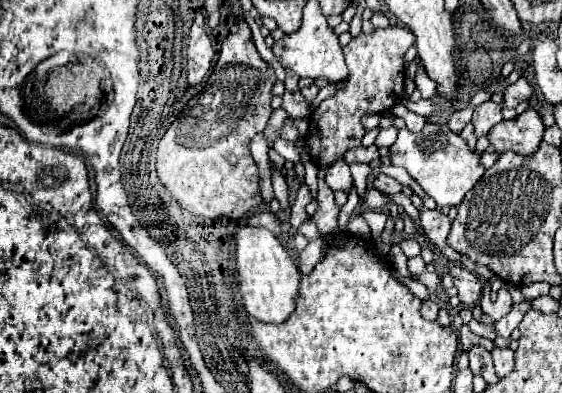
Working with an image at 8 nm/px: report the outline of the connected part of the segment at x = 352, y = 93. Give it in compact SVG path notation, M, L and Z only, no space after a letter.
M390 26L386 30L374 30L372 34L356 36L343 54L348 64L349 77L346 88L338 90L332 98L326 98L310 116L308 120L308 134L304 138L312 160L318 164L318 210L312 216L314 224L318 226L322 236L338 232L337 216L340 208L335 203L333 191L324 182L326 170L332 162L340 160L346 150L360 146L362 136L366 134L362 126L362 116L366 114L380 114L392 110L398 98L404 100L404 52L416 42L414 32L402 26Z

